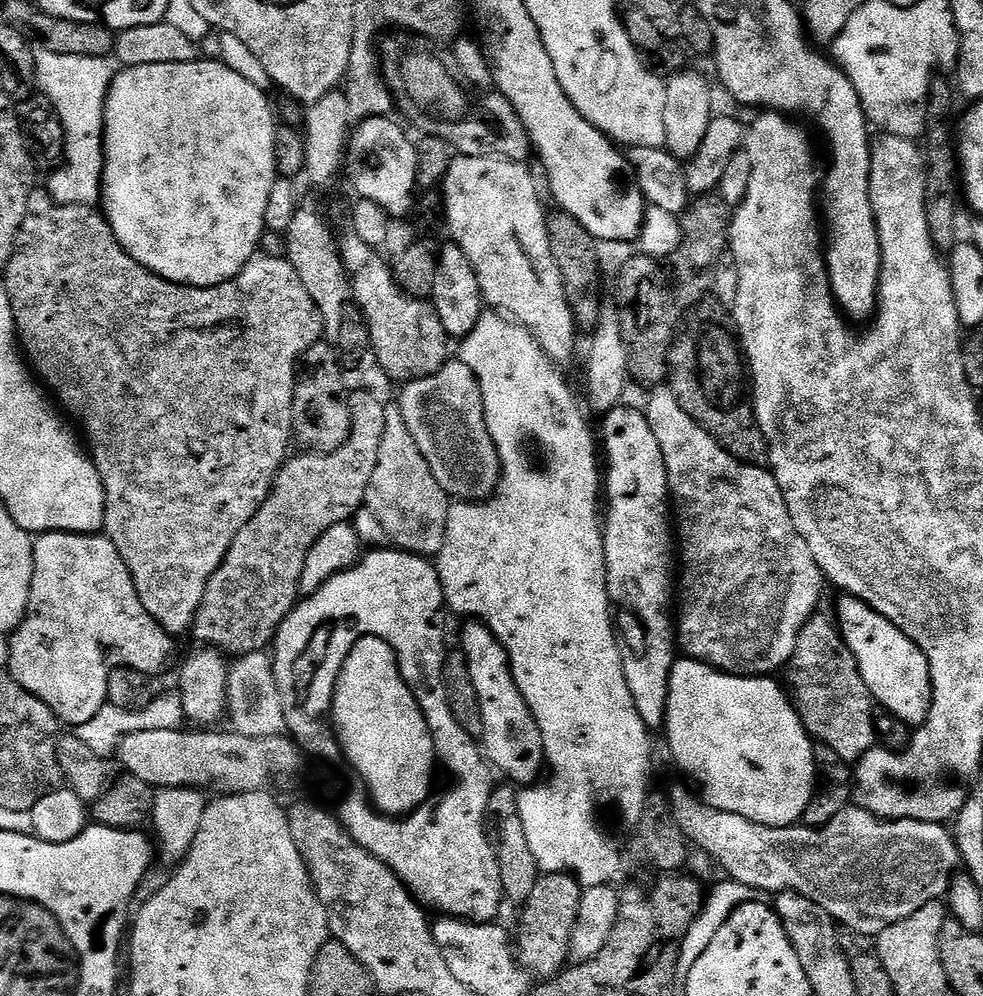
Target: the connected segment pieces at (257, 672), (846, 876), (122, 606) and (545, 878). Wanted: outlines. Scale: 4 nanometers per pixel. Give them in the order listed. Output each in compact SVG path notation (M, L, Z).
M267 651L246 654L229 667L226 716L232 719L231 731L247 736L249 740L274 738L288 732L282 694L278 694L278 682L274 674L274 660Z
M680 784L672 788L670 807L674 818L684 839L718 858L731 879L757 888L759 892L779 894L794 891L802 894L822 906L822 910L826 910L826 914L830 914L845 929L848 927L856 932L865 932L869 938L886 930L894 922L910 918L910 914L922 910L922 906L947 897L952 878L962 864L953 833L943 824L881 818L849 806L825 828L775 828L750 822L738 814L719 812L717 808L705 804L691 787L688 788Z
M45 532L35 537L32 546L32 593L28 603L28 615L20 623L20 627L11 633L8 645L10 646L10 662L7 671L12 673L12 677L30 694L34 694L55 714L57 721L77 726L87 724L95 718L104 704L108 703L108 675L116 668L133 668L139 672L157 674L168 664L168 659L172 656L173 637L168 631L155 620L142 606L142 598L138 598L138 590L132 581L130 570L126 562L122 562L122 554L118 554L118 546L109 540L104 534L81 534L79 532Z
M545 872L537 875L530 898L524 901L520 916L518 959L520 967L536 978L551 978L569 963L570 938L578 922L582 887L575 875L567 872Z

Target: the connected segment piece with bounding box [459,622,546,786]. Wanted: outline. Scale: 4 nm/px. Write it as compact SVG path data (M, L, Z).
M479 622L465 624L468 625L460 636L459 647L468 658L470 678L478 690L482 706L484 723L482 751L489 765L499 775L501 772L502 775L509 776L513 780L509 780L513 785L527 785L528 772L543 773L546 768L544 739L538 730L538 722L518 690L508 662L508 652L500 645L496 635L485 624Z

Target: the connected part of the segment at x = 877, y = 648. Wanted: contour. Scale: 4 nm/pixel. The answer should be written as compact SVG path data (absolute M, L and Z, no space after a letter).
M847 594L839 597L836 604L835 623L840 629L840 636L854 654L858 670L870 690L873 701L883 711L902 718L909 726L924 723L932 708L932 679L926 654L914 643L890 618L878 614L866 602L857 596Z

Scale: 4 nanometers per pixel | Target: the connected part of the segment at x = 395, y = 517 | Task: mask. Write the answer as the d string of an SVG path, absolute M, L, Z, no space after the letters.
M386 407L386 430L382 430L382 446L378 446L378 466L374 478L370 478L364 502L397 549L425 558L434 558L442 550L450 519L450 497L434 478L426 458L422 458L422 450L418 450L418 442L414 442L414 434L410 434L399 407Z

